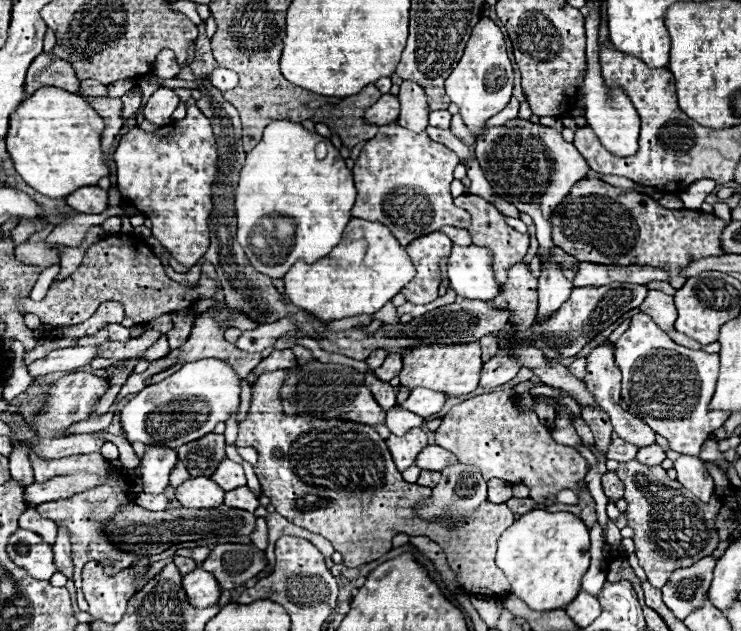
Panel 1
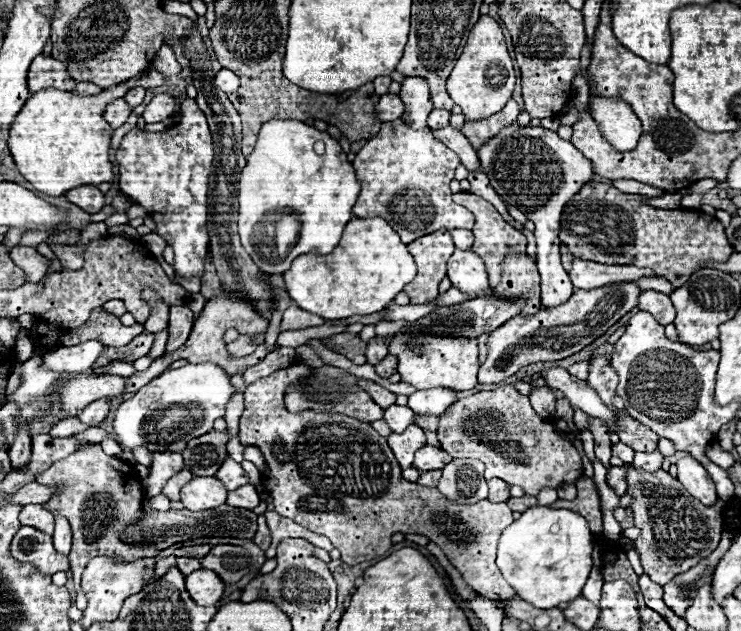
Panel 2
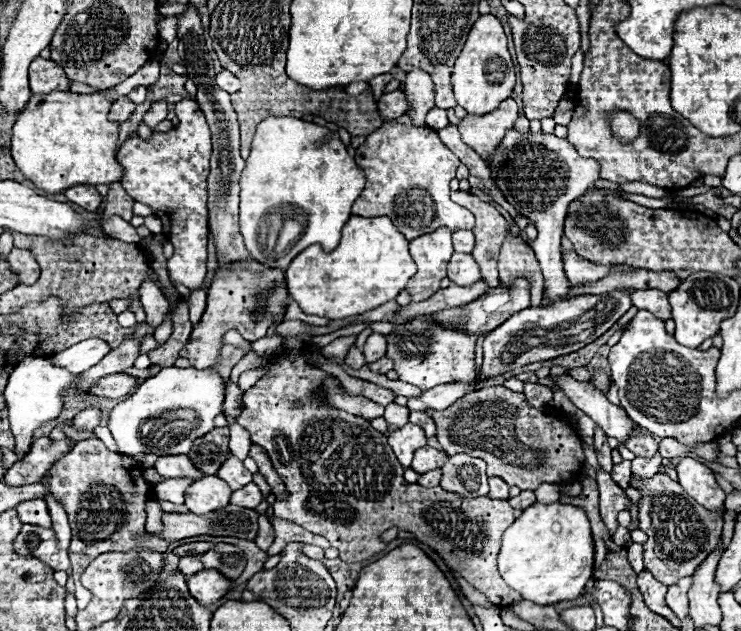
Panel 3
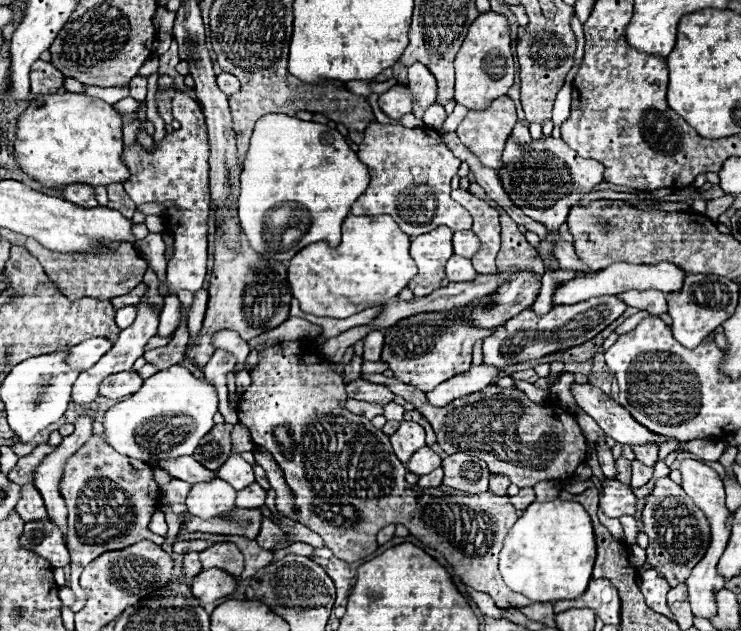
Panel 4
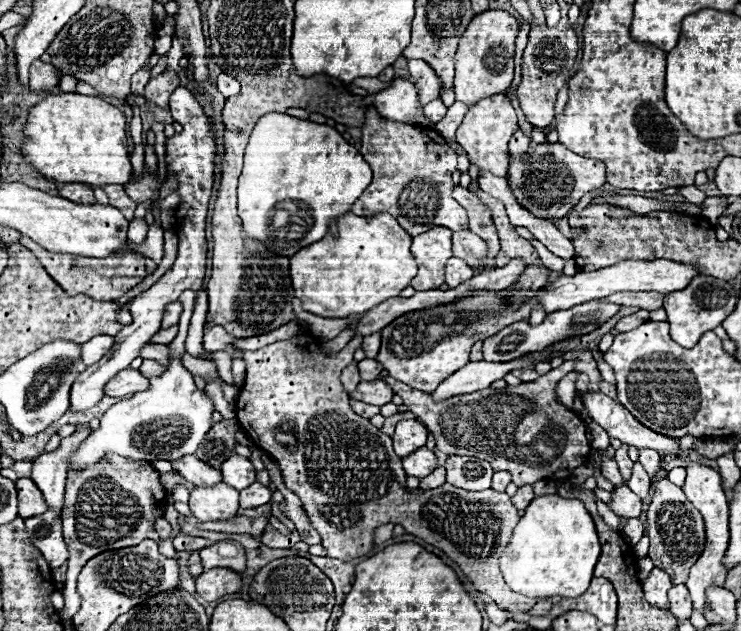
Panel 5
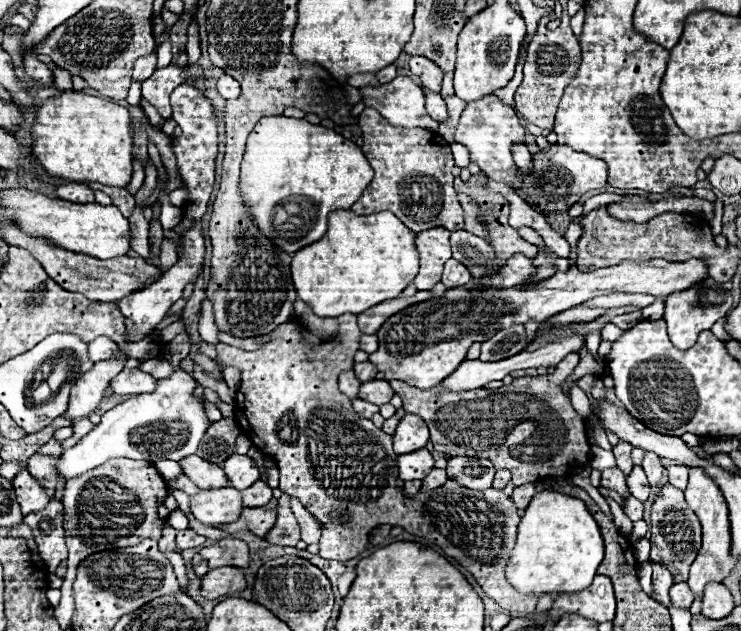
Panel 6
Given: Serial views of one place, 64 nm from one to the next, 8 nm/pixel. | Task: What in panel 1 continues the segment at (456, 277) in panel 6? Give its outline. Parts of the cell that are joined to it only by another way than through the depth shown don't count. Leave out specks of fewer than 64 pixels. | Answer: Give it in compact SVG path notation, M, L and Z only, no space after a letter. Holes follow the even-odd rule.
M456 246L448 258L448 280L458 296L470 300L492 300L500 292L494 282L492 256L480 246Z

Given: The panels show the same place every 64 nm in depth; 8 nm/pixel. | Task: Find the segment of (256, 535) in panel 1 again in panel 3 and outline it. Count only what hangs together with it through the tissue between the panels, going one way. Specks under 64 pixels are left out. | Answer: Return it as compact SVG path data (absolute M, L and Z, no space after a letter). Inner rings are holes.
M260 516L260 530L258 530L258 536L254 540L260 550L268 550L270 544L274 542L274 532L272 532L272 524L266 522L266 516Z

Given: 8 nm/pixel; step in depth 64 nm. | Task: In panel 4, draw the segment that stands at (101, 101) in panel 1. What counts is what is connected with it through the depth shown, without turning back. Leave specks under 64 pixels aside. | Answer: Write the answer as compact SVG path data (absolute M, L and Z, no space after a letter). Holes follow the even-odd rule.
M122 98L120 102L116 102L114 104L114 108L120 112L120 114L124 114L124 112L134 112L134 110L138 110L140 108L141 102L138 102L138 100L134 100L134 98Z

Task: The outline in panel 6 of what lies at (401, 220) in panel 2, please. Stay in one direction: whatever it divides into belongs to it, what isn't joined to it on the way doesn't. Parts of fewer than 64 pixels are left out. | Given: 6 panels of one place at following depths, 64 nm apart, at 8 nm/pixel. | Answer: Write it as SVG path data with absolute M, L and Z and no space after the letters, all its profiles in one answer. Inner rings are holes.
M364 108L364 112L358 116L358 126L364 138L362 152L374 168L374 178L360 200L352 206L352 212L368 216L390 210L414 232L436 226L444 226L450 232L464 228L462 206L452 186L454 176L450 170L454 166L454 158L450 144L438 132L390 126L388 120L372 108Z

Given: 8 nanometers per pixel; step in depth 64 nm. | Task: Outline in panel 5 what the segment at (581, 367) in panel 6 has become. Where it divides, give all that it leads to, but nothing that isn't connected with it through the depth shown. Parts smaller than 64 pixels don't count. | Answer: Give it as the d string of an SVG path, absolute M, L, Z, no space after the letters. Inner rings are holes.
M572 372L572 374L566 374L566 378L562 378L556 386L556 392L558 392L558 398L568 406L572 408L572 402L574 402L574 396L576 396L576 378L578 378L580 372Z

